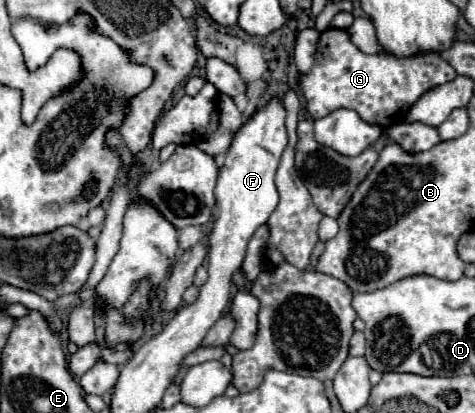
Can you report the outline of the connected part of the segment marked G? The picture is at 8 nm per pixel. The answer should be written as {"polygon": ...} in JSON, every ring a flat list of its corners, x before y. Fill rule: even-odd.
{"polygon":[[331,27,321,33,315,65,307,75,299,75,299,85,313,119,321,119,343,107,357,111,363,121,387,129,405,121,407,111,423,93,441,83,453,81,455,77,455,69,437,53,401,59,393,55,367,55,351,43,345,29]]}

